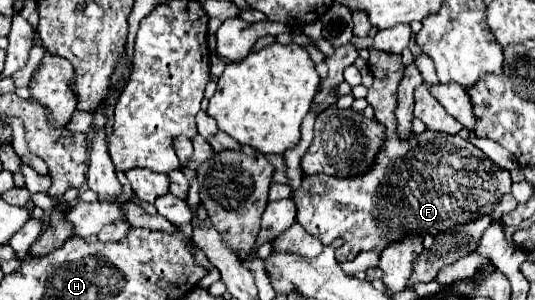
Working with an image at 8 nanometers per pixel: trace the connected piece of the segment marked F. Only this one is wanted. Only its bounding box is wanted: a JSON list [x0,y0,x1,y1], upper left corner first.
[293,48,511,262]

